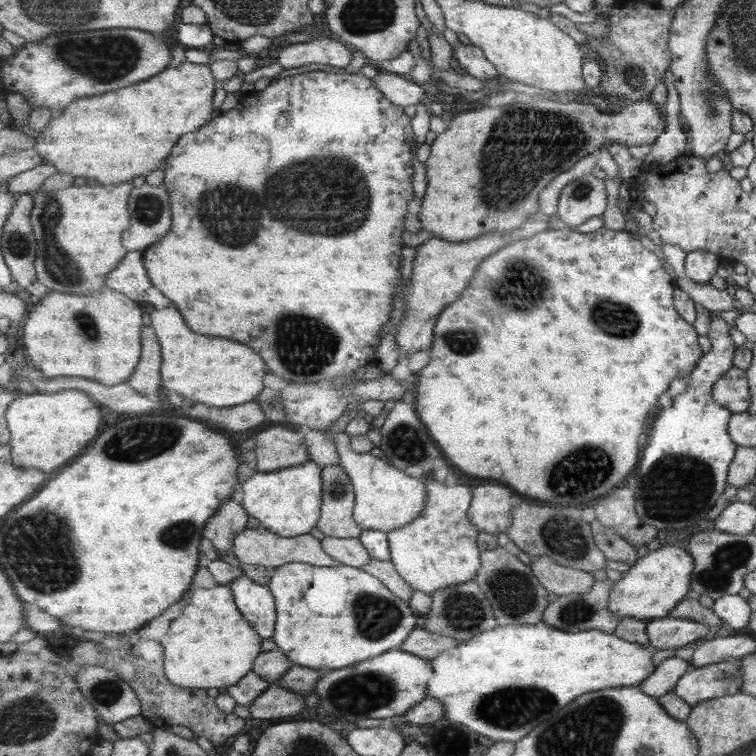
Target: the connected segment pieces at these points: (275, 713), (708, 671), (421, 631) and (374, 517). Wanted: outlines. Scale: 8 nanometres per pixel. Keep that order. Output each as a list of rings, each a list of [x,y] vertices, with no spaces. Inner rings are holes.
[[[280,681],[272,683],[263,694],[250,706],[251,718],[283,718],[304,713],[308,707],[303,705],[305,695],[297,694],[285,688]]]
[[[721,660],[699,668],[689,668],[671,691],[690,707],[701,700],[735,694],[741,684],[739,663],[738,660]]]
[[[422,626],[415,628],[398,650],[423,659],[434,660],[445,648],[456,647],[453,640],[456,639],[431,632]]]
[[[345,430],[334,434],[341,465],[346,469],[356,491],[354,520],[358,521],[364,530],[389,534],[419,519],[426,507],[428,497],[426,484],[418,478],[409,476],[403,470],[399,470],[385,459],[373,456],[369,452],[355,452],[351,446],[351,437],[350,433]]]

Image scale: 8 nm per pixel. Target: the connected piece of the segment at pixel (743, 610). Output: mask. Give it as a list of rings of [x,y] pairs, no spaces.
[[[724,594],[713,600],[711,610],[733,633],[743,633],[748,624],[750,608],[747,601],[737,594]]]

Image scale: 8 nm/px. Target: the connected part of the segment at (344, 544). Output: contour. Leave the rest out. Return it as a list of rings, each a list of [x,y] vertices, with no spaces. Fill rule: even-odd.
[[[326,536],[322,539],[322,548],[326,554],[334,557],[340,564],[343,563],[355,568],[362,568],[372,560],[360,538]]]

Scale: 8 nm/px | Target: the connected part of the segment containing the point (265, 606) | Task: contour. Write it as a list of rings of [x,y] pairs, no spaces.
[[[245,574],[235,579],[230,588],[238,609],[262,638],[274,638],[277,620],[276,600],[271,590]]]

